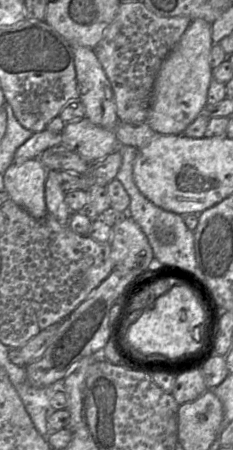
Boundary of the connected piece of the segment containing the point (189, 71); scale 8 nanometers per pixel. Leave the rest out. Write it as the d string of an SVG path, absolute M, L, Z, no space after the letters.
M204 19L192 20L179 42L163 61L153 86L146 123L157 133L181 135L207 105L207 94L213 79L210 53L212 28Z

